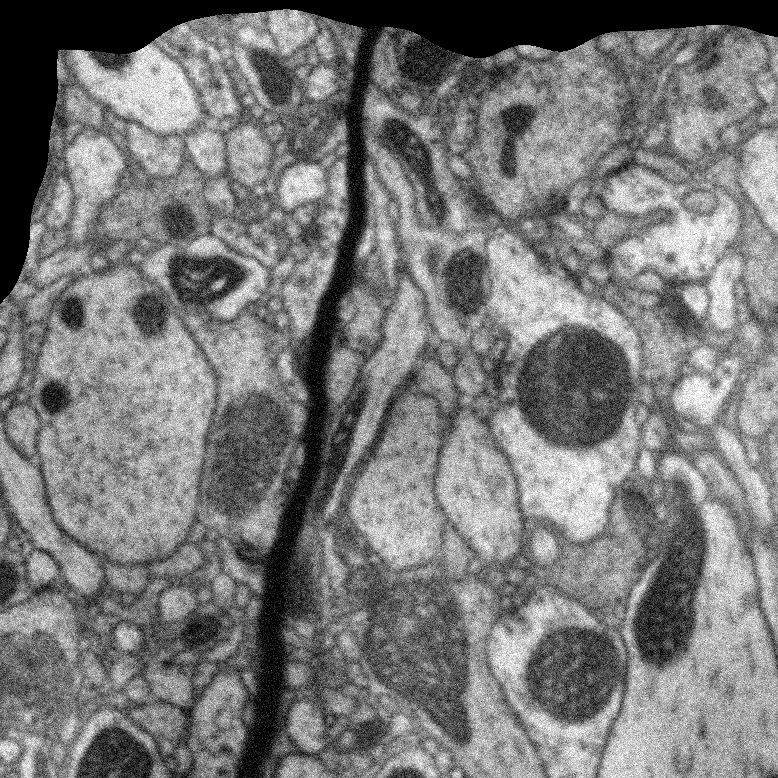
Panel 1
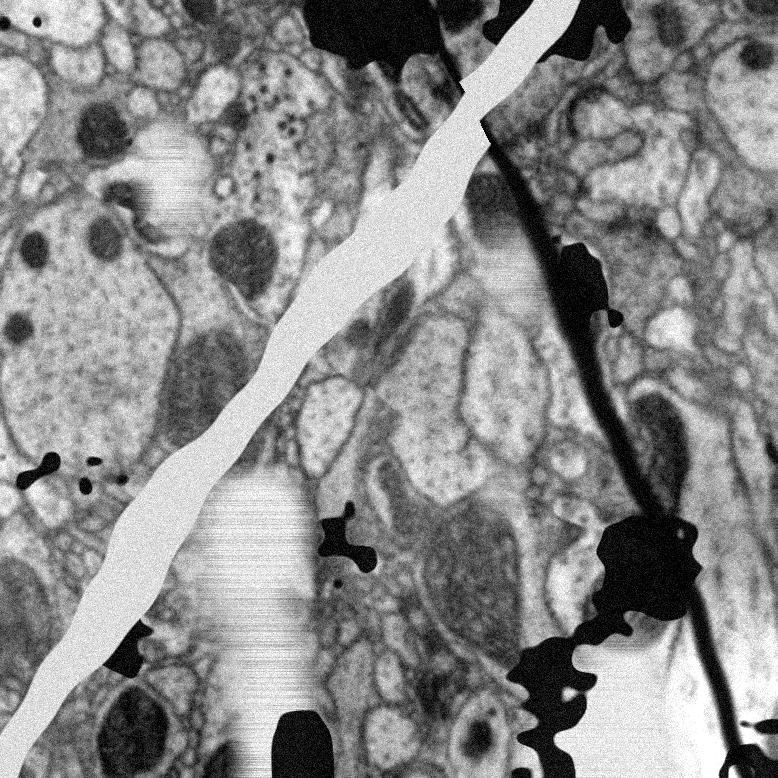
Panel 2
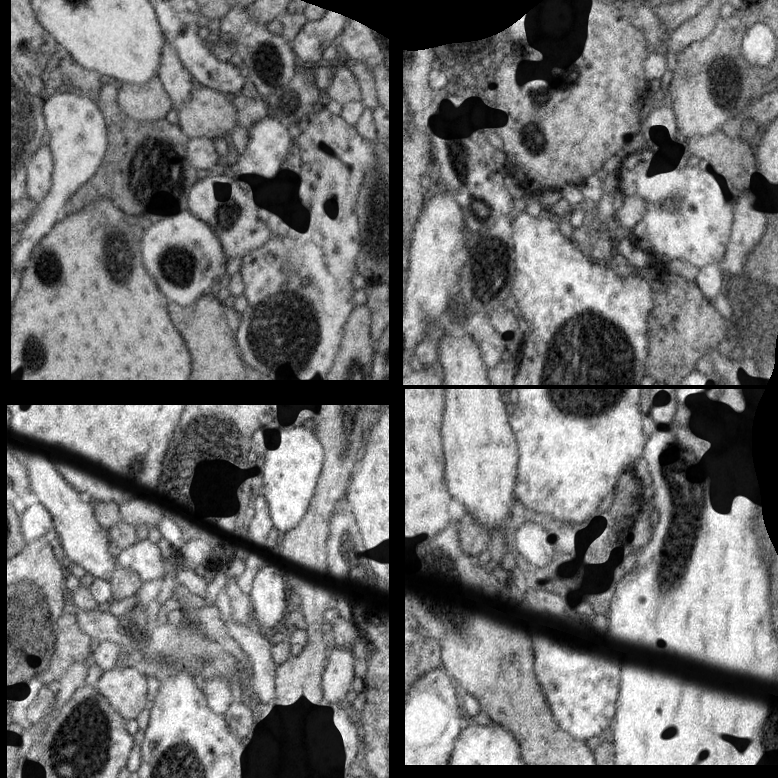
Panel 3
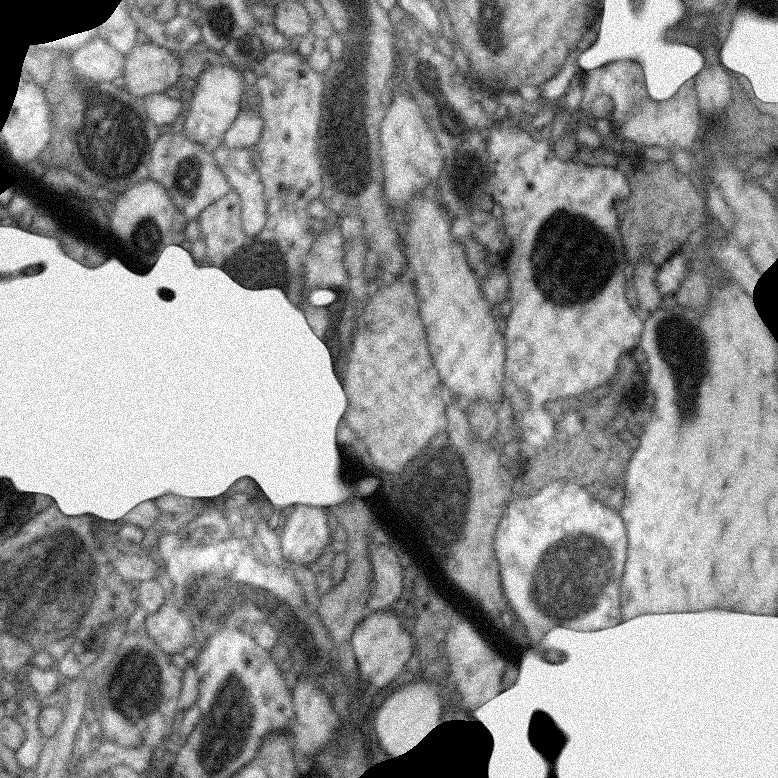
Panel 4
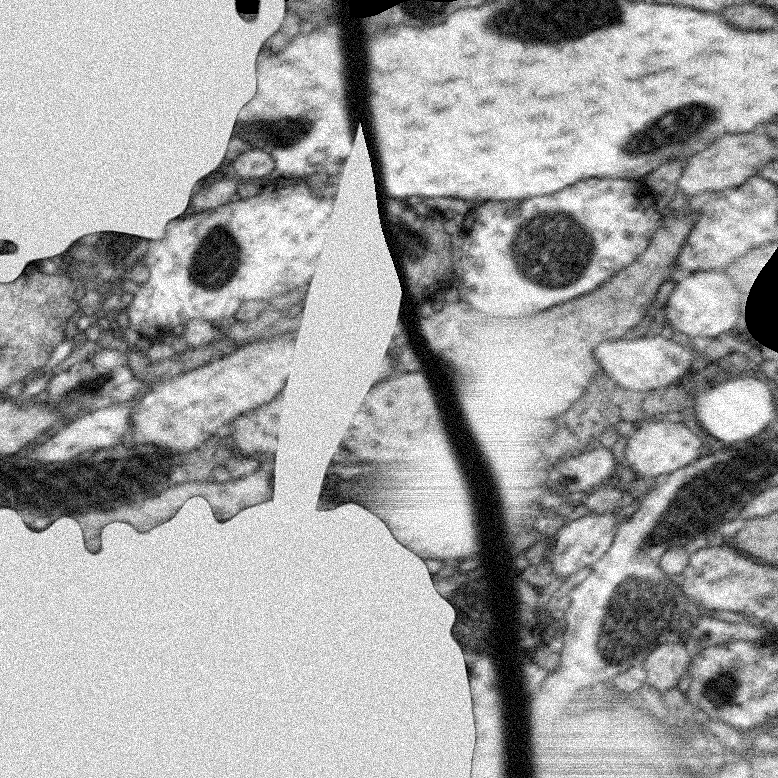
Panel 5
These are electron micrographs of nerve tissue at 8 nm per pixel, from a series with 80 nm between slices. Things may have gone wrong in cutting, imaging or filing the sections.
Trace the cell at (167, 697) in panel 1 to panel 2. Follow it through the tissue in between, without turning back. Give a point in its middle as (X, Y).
(178, 637)

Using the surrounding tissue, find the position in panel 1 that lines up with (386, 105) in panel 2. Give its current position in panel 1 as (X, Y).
(416, 206)

